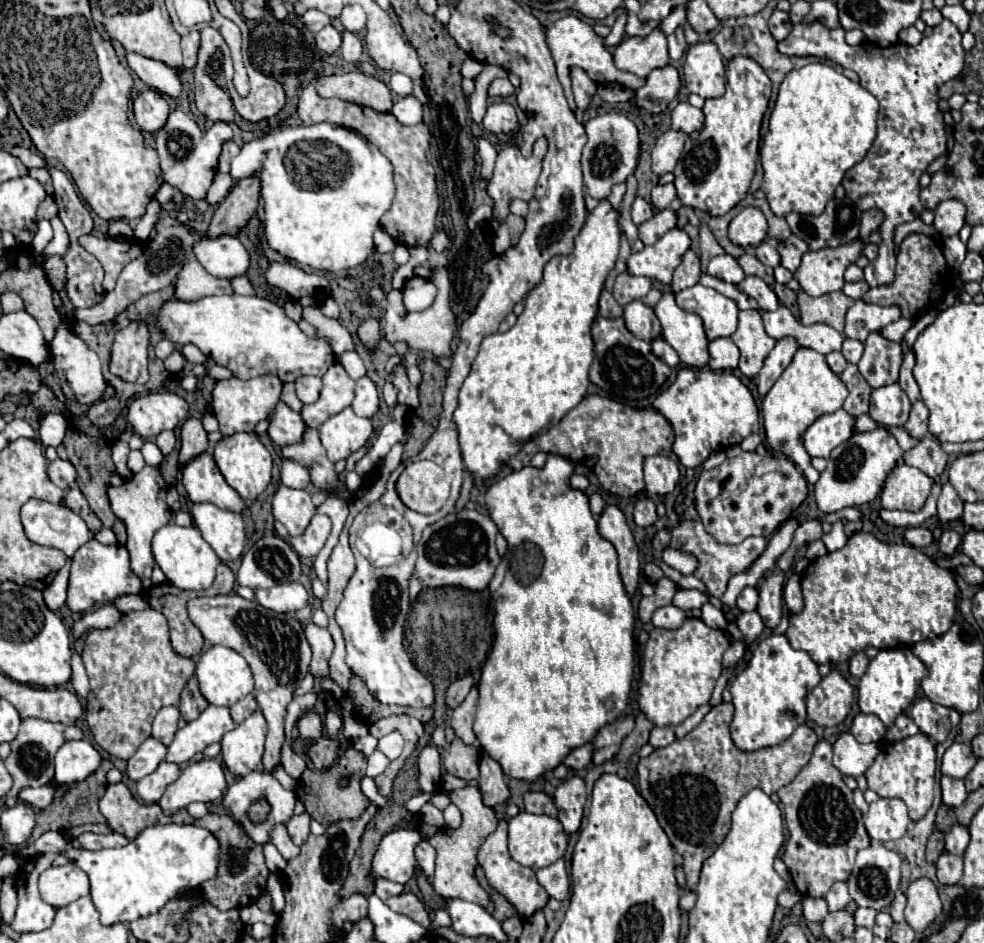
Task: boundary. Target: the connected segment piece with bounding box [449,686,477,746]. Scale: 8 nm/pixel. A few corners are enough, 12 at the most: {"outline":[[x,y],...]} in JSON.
{"outline":[[473,686],[463,704],[453,710],[451,728],[467,746],[475,744],[471,730],[477,688]]}

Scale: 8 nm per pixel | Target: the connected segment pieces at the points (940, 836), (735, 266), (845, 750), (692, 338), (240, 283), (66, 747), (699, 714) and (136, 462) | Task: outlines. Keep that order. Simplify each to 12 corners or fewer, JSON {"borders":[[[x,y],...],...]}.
{"borders":[[[935,830],[927,844],[927,860],[945,850],[945,834]],[[715,256],[707,274],[739,284],[745,274],[737,258]],[[851,732],[833,744],[833,764],[853,778],[865,774],[877,754]],[[665,292],[655,314],[681,362],[703,368],[709,340],[697,314]],[[245,276],[231,280],[235,294],[253,294],[253,286]],[[87,740],[55,754],[55,782],[81,782],[101,764]],[[699,706],[685,722],[675,726],[675,736],[691,732],[705,716],[711,706]],[[139,450],[129,452],[127,466],[135,474],[145,466]]]}

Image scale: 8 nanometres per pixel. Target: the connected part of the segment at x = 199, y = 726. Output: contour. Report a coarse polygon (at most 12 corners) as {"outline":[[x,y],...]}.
{"outline":[[209,704],[177,730],[167,762],[183,764],[221,742],[235,724],[229,708]]}

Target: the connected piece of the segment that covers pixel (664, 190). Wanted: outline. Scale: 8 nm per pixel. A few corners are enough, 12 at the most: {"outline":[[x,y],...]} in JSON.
{"outline":[[673,184],[655,186],[651,204],[657,210],[667,208],[675,198]]}

